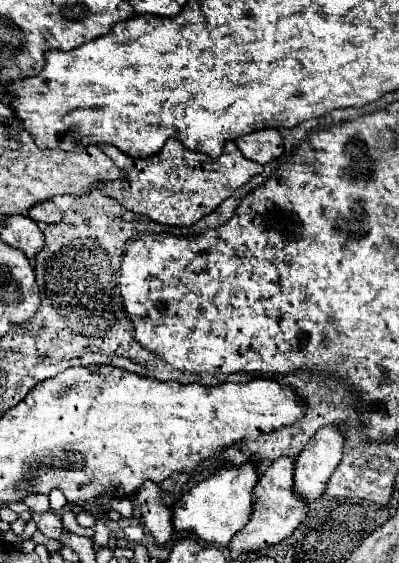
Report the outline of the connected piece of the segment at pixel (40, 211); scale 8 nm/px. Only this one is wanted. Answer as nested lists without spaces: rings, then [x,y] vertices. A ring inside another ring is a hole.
[[[44,201],[44,203],[36,203],[36,207],[32,207],[28,211],[28,215],[34,221],[42,221],[42,223],[58,223],[62,219],[62,213],[56,211],[52,201]]]

